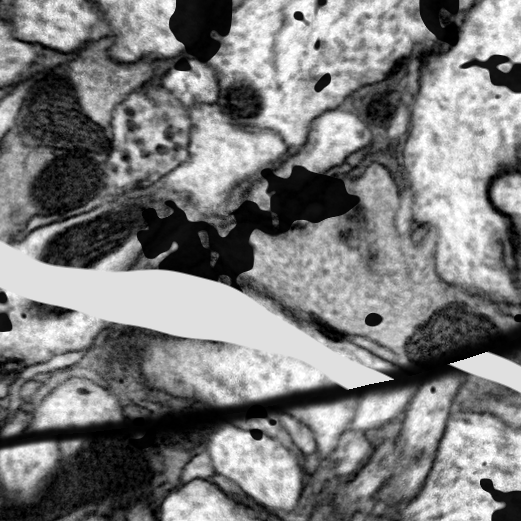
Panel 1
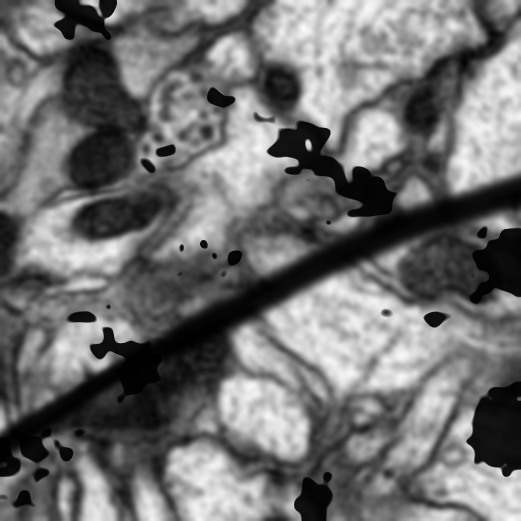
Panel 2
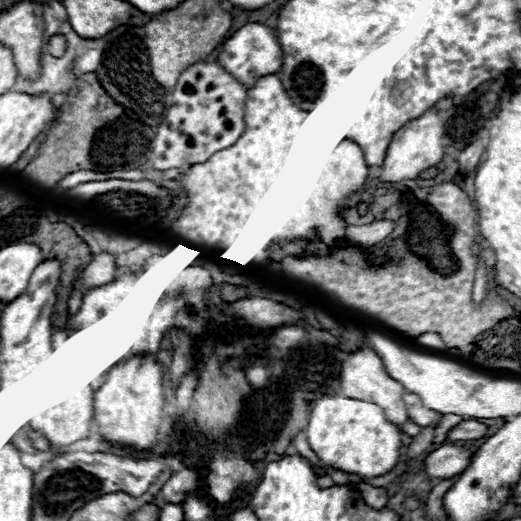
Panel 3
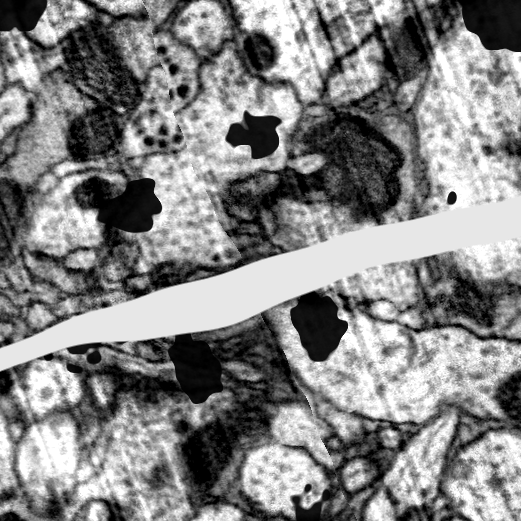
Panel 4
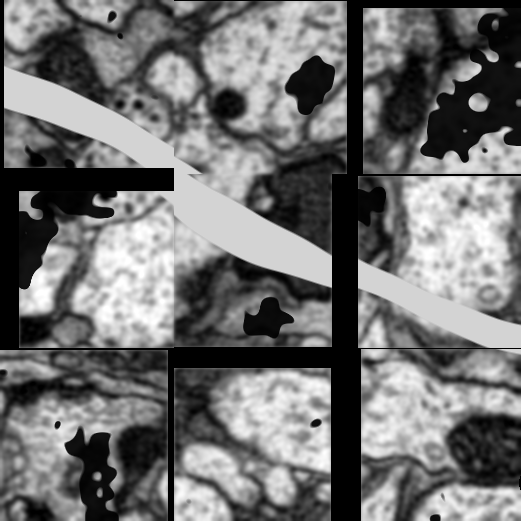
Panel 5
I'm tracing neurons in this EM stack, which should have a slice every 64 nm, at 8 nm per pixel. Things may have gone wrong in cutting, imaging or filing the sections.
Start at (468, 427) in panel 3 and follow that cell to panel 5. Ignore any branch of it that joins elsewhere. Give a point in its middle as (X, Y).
(324, 493)

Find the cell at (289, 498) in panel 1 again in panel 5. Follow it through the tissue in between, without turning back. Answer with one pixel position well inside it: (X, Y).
(192, 516)

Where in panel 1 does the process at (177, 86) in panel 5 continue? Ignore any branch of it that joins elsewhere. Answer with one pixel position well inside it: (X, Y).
(195, 82)

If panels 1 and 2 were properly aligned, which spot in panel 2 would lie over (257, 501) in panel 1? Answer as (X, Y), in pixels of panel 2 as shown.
(267, 452)

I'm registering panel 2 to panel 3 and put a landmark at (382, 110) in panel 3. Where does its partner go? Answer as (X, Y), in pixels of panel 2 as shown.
(332, 94)

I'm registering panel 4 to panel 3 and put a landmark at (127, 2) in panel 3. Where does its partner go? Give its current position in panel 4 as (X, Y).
(84, 2)

